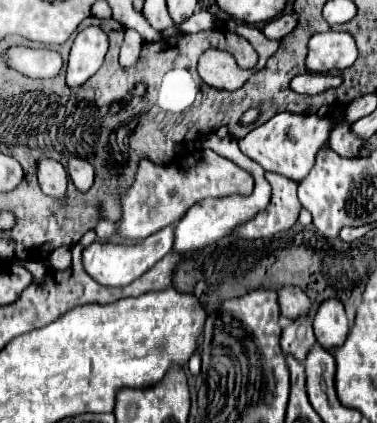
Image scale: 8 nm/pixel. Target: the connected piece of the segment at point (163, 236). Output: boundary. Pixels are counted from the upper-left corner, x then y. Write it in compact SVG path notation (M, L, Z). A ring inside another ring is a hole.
M164 227L158 235L150 235L138 243L92 243L82 253L82 263L86 273L98 281L100 285L108 287L124 287L132 281L140 279L148 269L152 269L170 249L172 249L172 231L174 227Z

